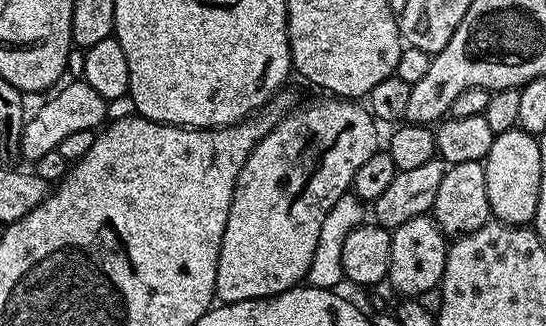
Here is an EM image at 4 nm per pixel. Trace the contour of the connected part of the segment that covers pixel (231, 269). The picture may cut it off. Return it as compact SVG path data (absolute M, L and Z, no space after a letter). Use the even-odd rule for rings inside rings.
M338 96L319 97L323 98L304 106L296 105L284 114L256 144L241 168L217 260L215 297L220 303L272 298L300 285L307 277L309 264L313 264L317 236L321 236L321 223L329 216L329 208L350 191L357 168L380 149L380 127L366 105Z

